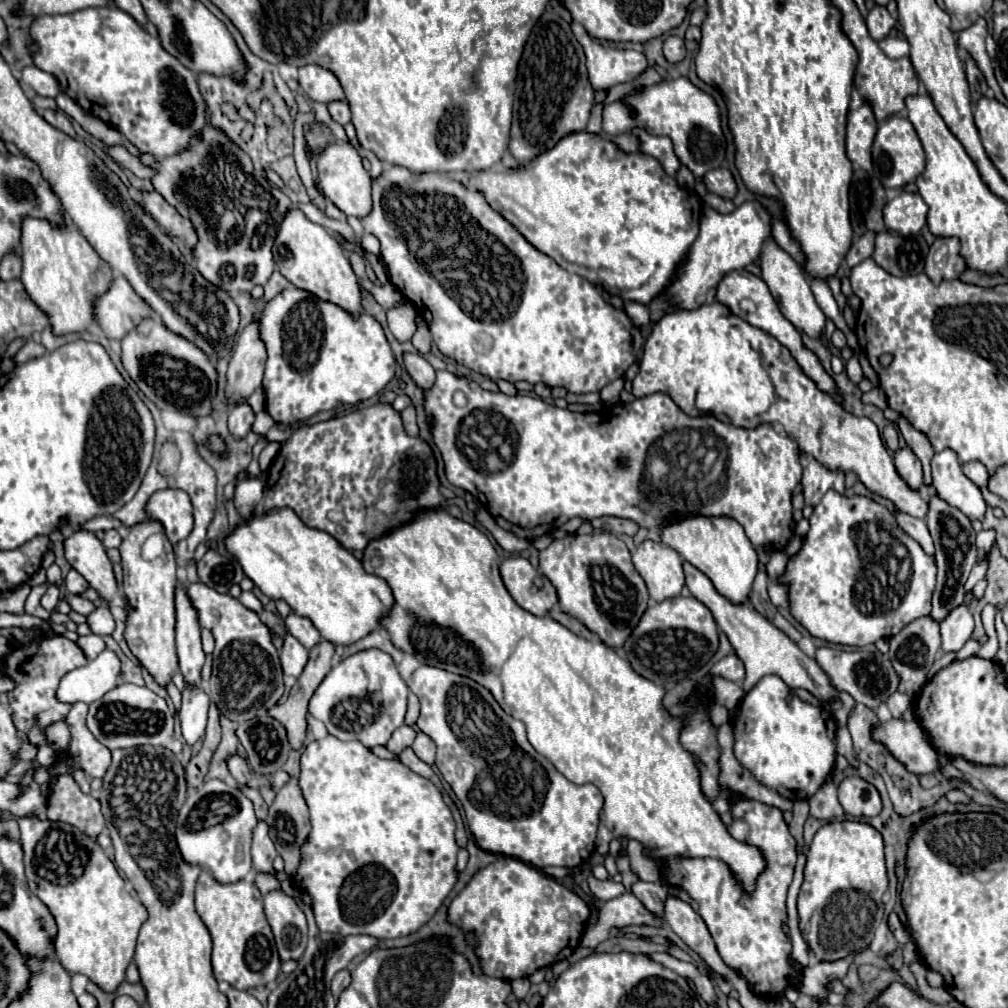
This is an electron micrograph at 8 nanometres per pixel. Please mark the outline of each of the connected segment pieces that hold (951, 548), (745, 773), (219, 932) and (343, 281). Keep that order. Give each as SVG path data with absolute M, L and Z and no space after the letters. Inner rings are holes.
M939 496L929 498L927 528L931 532L931 538L935 544L935 556L937 556L937 586L933 592L931 616L935 616L935 620L941 622L943 616L947 616L947 612L951 608L955 608L955 604L959 604L959 600L963 600L963 584L969 578L969 572L977 560L975 530L973 530L971 522L967 520L967 516L963 516L963 512L949 506Z
M731 722L723 724L719 728L719 748L721 748L721 784L727 786L733 792L739 792L741 796L747 796L751 800L763 800L765 804L777 806L779 810L791 810L791 800L783 798L781 794L777 794L775 790L767 788L763 782L759 782L747 768L743 768L743 764L735 758L733 754L733 744L735 744L735 736L733 736L733 726Z
M203 870L195 888L195 906L213 938L213 974L219 982L225 980L237 990L249 990L277 978L281 972L281 958L263 912L261 892L255 884L245 880L219 884Z
M293 208L285 216L279 236L275 238L275 244L273 244L273 256L275 256L277 268L293 286L305 292L311 292L319 300L333 302L353 316L359 316L363 312L359 280L355 272L351 270L351 264L347 256L343 254L343 248L323 226L309 222L299 208Z

